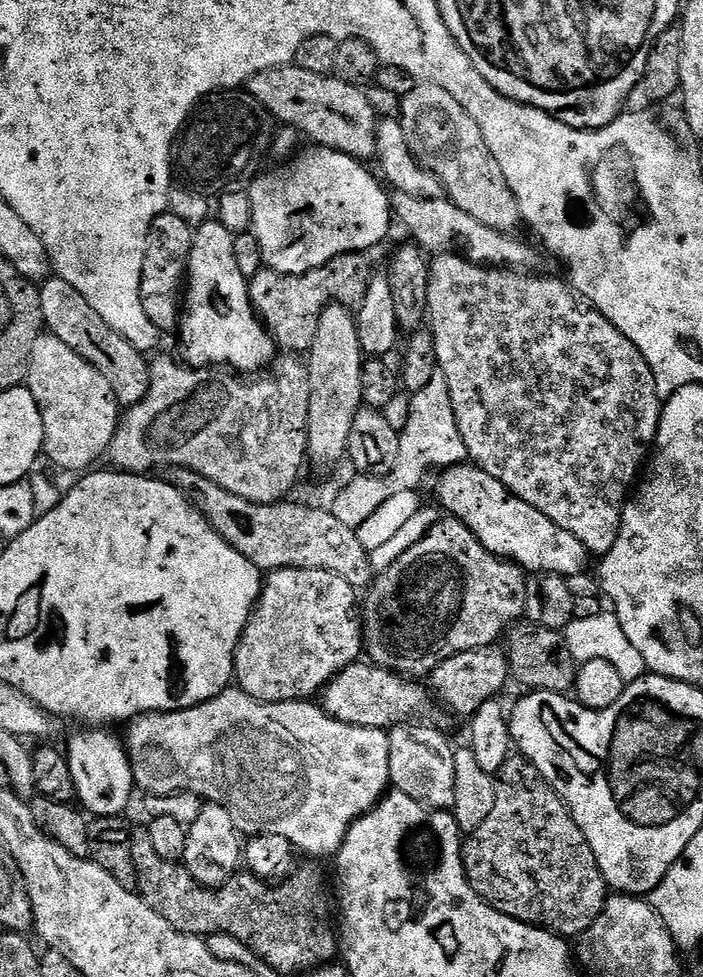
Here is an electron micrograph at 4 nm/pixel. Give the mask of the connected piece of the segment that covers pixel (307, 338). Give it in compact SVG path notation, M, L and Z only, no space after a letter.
M345 252L325 265L297 276L260 266L256 273L251 273L248 282L252 309L264 321L265 328L285 353L307 353L314 342L314 334L318 334L322 314L329 304L341 304L344 308L353 310L359 310L362 306L374 275L368 258L363 252Z

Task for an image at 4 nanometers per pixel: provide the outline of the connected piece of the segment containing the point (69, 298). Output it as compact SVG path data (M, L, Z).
M53 275L43 281L39 285L39 289L45 329L51 335L56 336L58 342L66 342L66 346L70 346L70 350L74 350L74 354L86 358L86 362L94 365L98 374L102 374L102 378L106 378L106 382L110 382L110 390L114 390L117 404L131 406L142 402L142 398L146 398L146 390L150 390L152 370L149 357L144 357L147 355L141 349L126 342L126 338L122 338L122 334L118 334L118 330L106 326L106 321L99 316L98 310L92 308L90 302L86 302L86 298L82 298L82 294L78 294L78 290L74 290L74 286L70 286L70 282L66 282L62 277Z

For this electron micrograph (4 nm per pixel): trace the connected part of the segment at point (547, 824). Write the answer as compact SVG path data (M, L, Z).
M512 754L502 766L496 780L496 797L494 798L494 810L490 810L490 815L486 818L486 822L482 822L482 826L478 826L478 830L474 830L463 841L462 851L464 853L464 869L466 870L466 878L473 882L479 882L484 875L488 875L492 879L492 885L489 888L481 887L479 889L480 897L487 902L491 908L498 910L502 914L506 914L515 920L521 920L523 924L532 924L535 928L545 928L547 932L555 932L556 935L565 938L579 938L583 932L590 926L594 926L594 922L602 914L604 903L609 898L610 889L606 878L602 874L602 870L598 870L598 862L594 858L594 850L590 850L590 842L586 842L586 838L582 834L582 830L578 826L578 822L574 822L572 812L565 804L553 788L542 778L542 774L536 767L528 761L527 758Z

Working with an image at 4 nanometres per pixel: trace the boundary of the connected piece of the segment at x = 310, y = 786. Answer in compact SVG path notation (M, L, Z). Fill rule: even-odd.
M230 686L222 694L210 698L193 708L183 708L173 712L148 712L138 716L127 725L126 751L132 764L132 773L136 779L136 788L148 796L173 796L179 792L189 792L203 798L210 804L221 804L229 811L238 833L251 838L262 834L278 834L286 838L293 849L305 852L305 857L335 857L350 826L367 812L371 812L384 799L392 783L390 774L390 742L389 733L383 728L367 728L366 726L350 726L346 722L338 722L330 714L324 712L319 703L307 700L291 700L290 702L262 702L258 698L250 698L239 686Z

